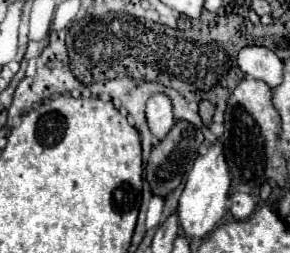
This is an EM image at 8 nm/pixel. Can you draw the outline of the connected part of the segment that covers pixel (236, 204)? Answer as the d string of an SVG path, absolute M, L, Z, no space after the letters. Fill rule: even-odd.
M241 192L231 194L231 214L235 220L249 218L253 210L255 210L255 202L249 194L241 194Z

